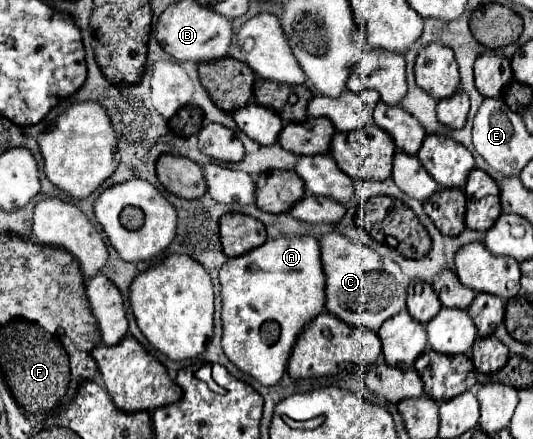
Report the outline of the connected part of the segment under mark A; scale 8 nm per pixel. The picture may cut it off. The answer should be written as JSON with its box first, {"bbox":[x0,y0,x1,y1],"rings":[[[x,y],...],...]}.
{"bbox":[220,235,324,385],"rings":[[[312,235],[266,239],[260,247],[232,257],[220,269],[222,349],[226,357],[262,385],[276,385],[286,371],[298,333],[324,309],[324,273]]]}

